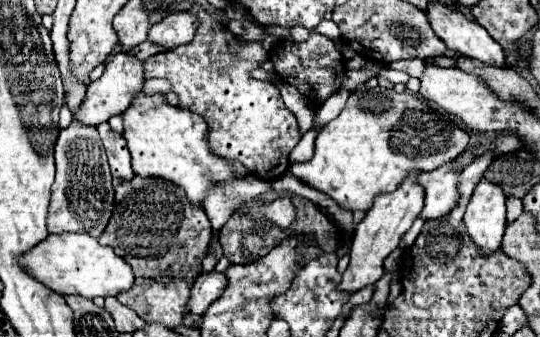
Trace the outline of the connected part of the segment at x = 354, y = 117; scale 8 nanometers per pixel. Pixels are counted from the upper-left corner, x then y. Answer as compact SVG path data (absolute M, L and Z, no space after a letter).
M360 86L354 90L340 112L338 118L328 122L322 132L316 138L316 152L310 162L294 164L290 170L294 176L298 176L304 184L328 194L332 200L336 200L346 210L368 210L374 204L374 198L378 194L396 190L406 174L410 170L428 172L442 166L442 162L450 162L456 156L460 156L470 142L470 134L460 128L446 112L432 108L424 100L416 98L410 92L396 92L388 88L364 88Z

